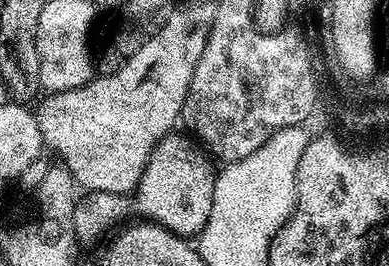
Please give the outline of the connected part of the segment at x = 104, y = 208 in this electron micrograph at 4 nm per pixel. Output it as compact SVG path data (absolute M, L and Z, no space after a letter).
M171 133L156 145L131 199L112 192L90 191L77 202L74 223L79 240L94 238L101 233L102 227L120 220L131 209L138 213L137 216L166 226L182 238L199 236L209 221L213 206L215 172L210 167L209 156L191 138L178 134Z

